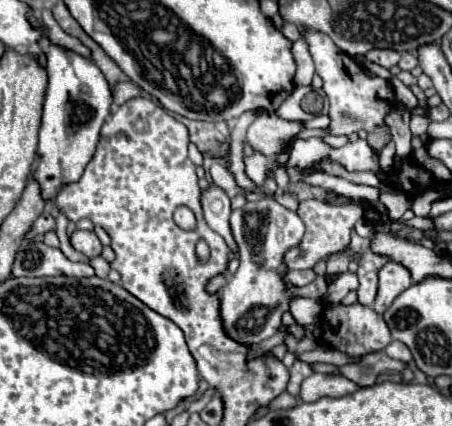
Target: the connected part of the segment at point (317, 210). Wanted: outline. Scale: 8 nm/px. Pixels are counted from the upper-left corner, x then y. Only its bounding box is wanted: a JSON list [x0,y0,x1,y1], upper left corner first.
[286,200,364,270]

